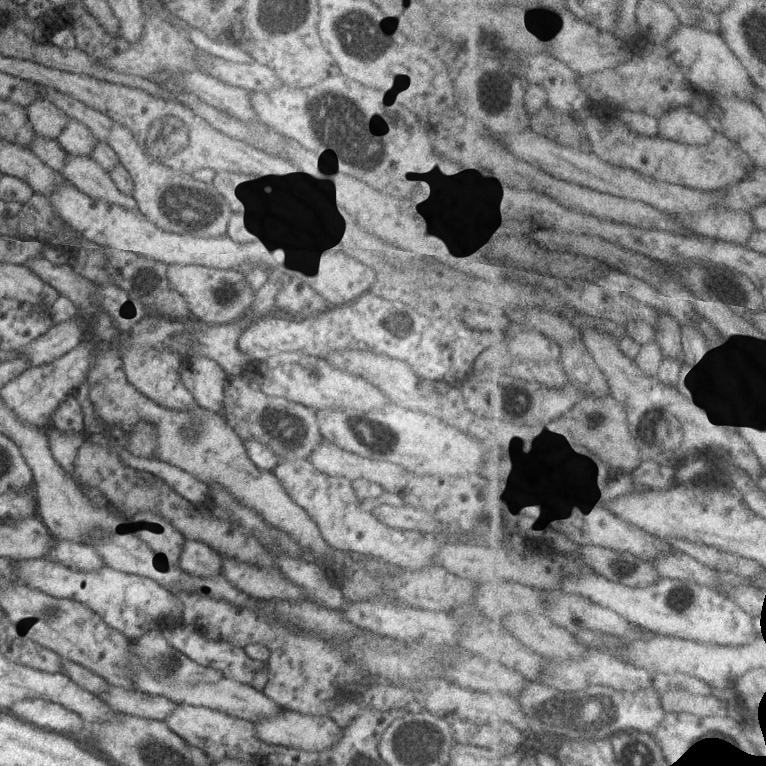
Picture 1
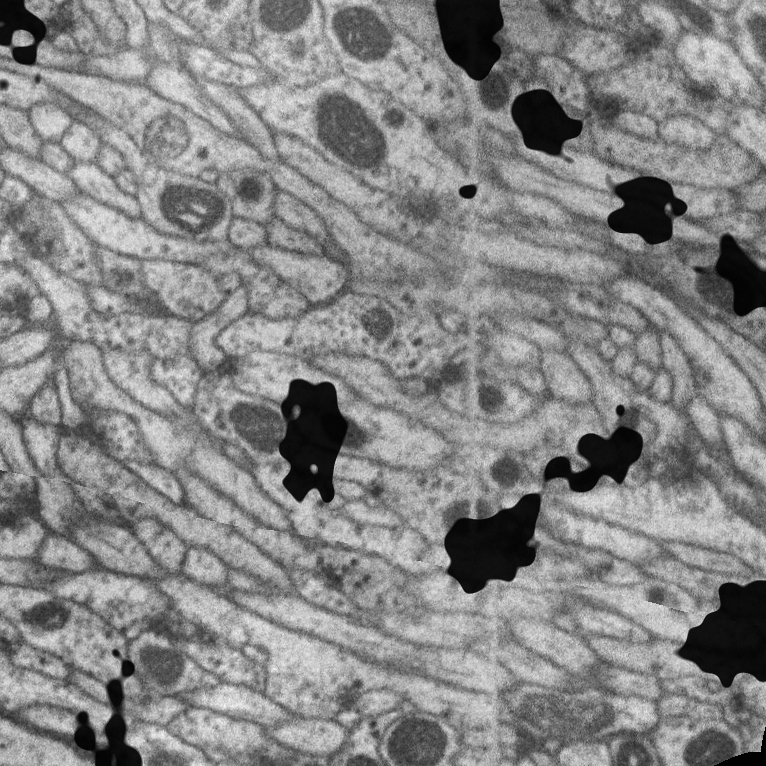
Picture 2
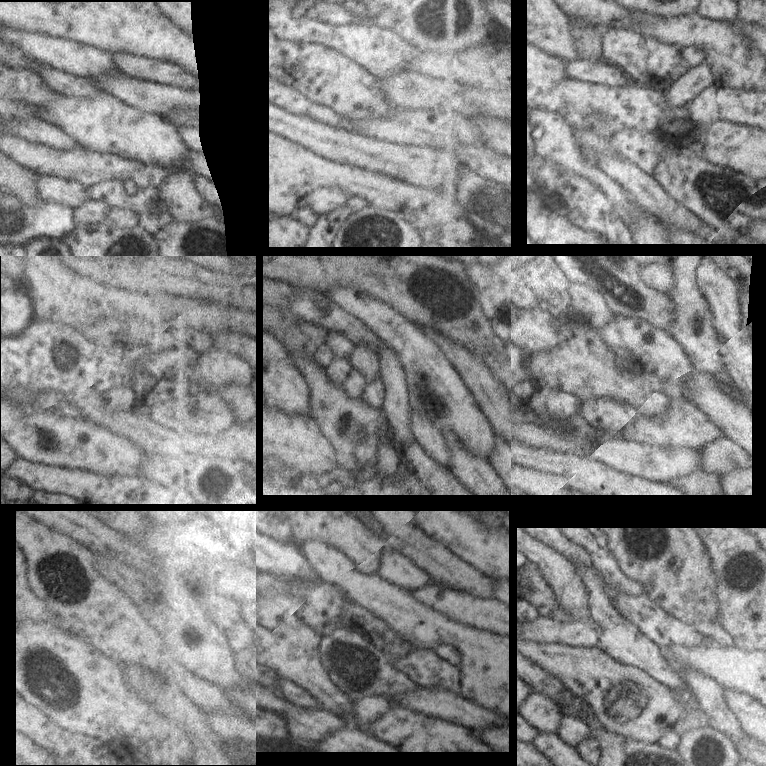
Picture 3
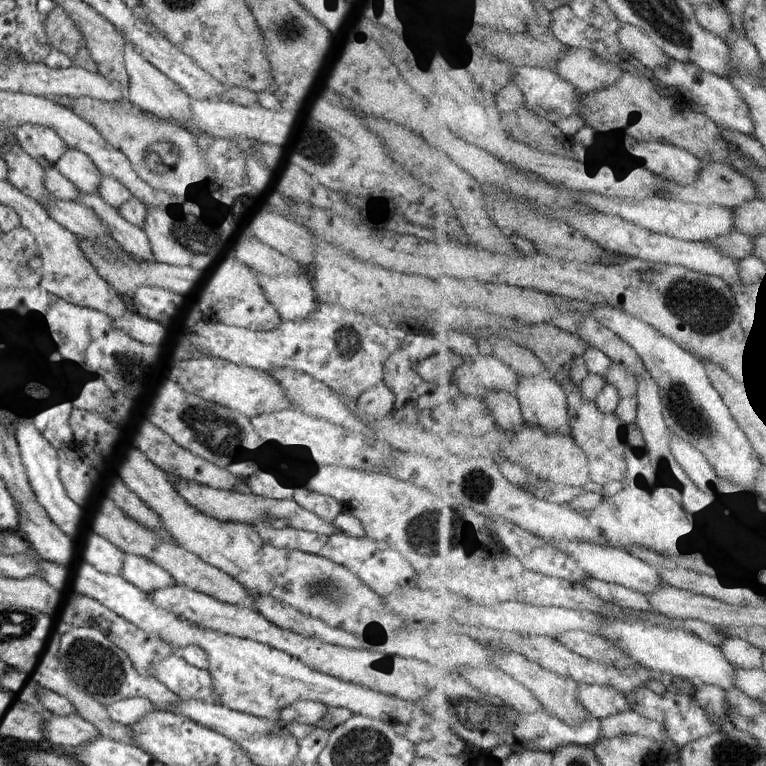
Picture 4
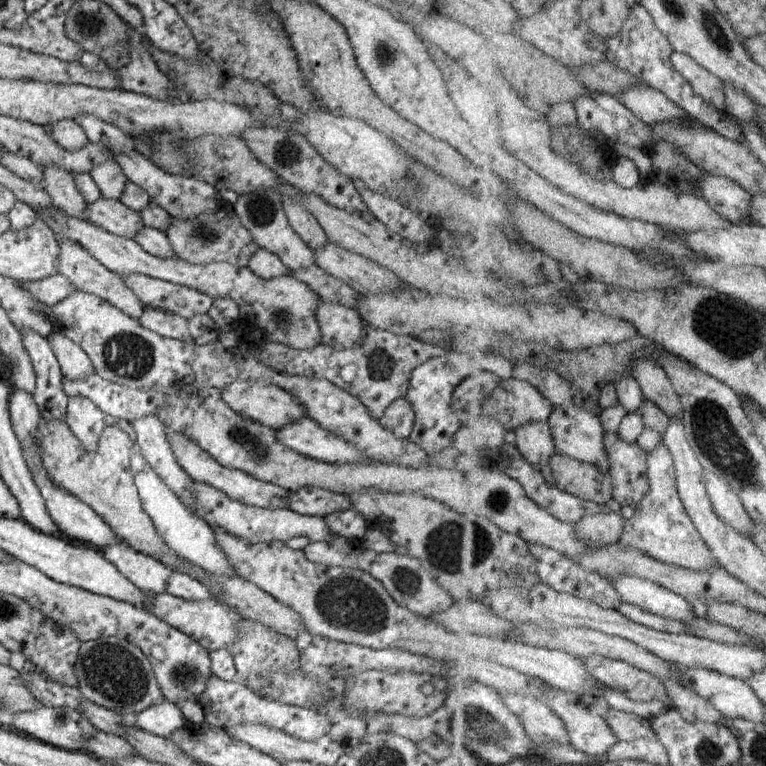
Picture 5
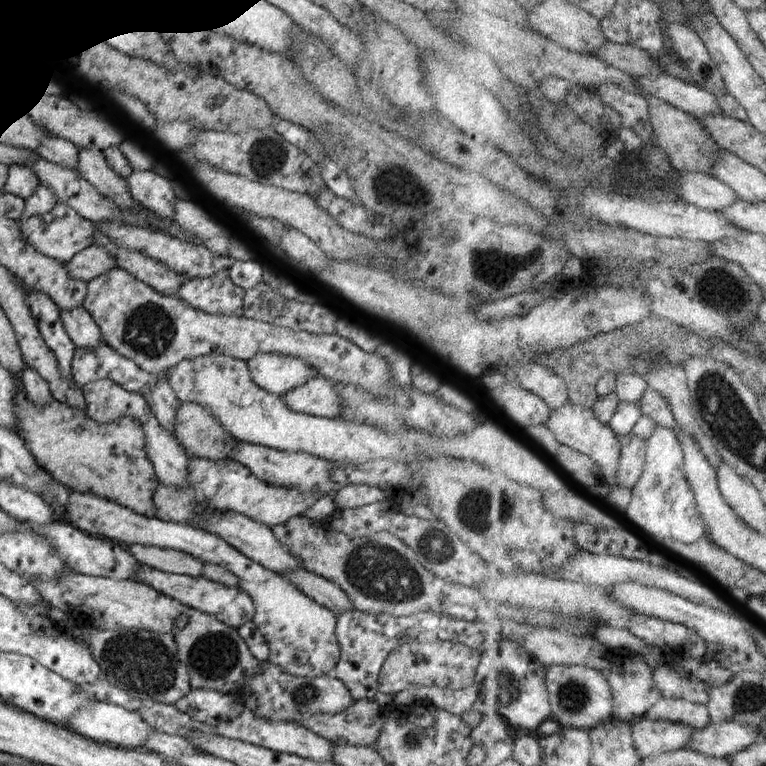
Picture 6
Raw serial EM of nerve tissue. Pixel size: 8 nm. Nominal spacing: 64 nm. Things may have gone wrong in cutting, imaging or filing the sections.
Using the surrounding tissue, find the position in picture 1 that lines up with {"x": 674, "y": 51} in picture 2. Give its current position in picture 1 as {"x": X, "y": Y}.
{"x": 673, "y": 52}

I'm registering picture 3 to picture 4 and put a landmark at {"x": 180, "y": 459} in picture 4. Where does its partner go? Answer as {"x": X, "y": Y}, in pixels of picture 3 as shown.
{"x": 692, "y": 226}

